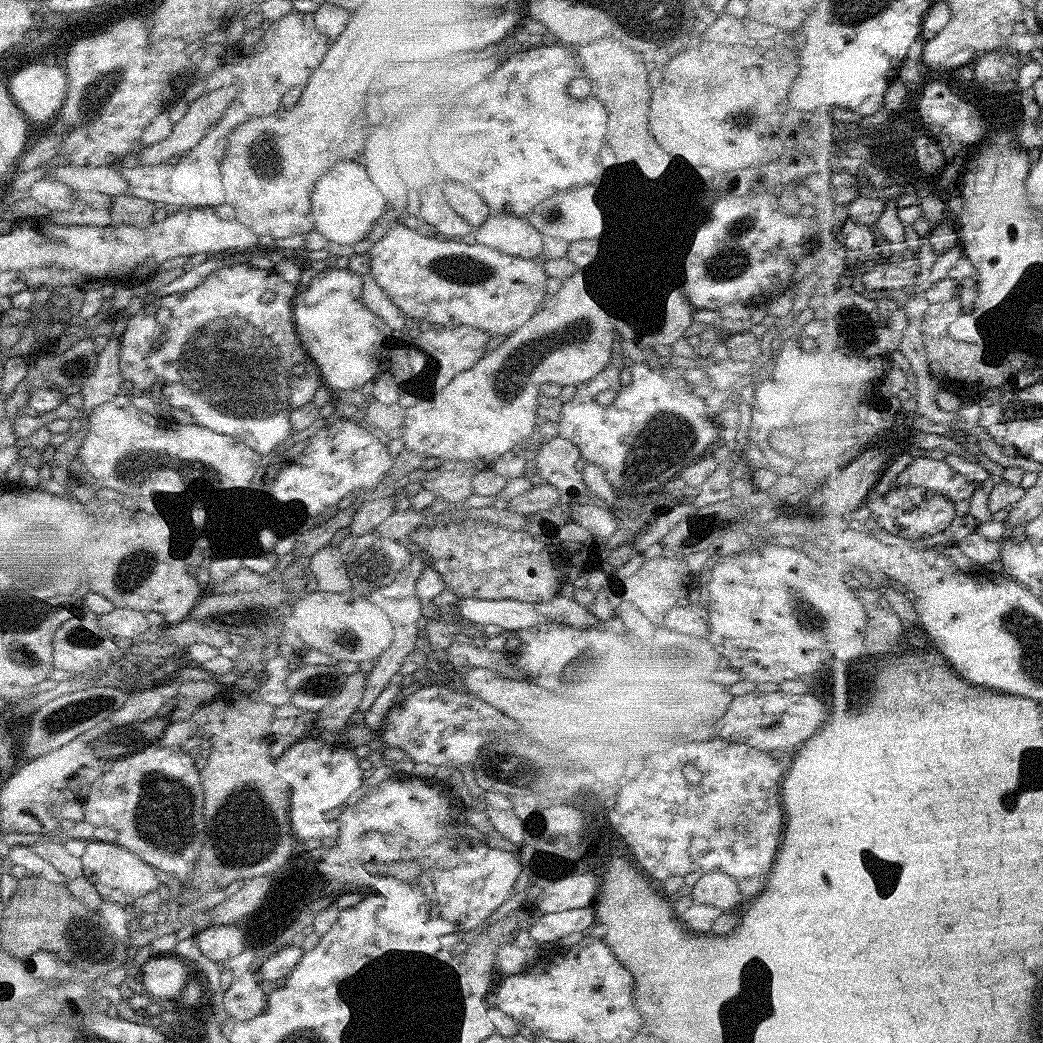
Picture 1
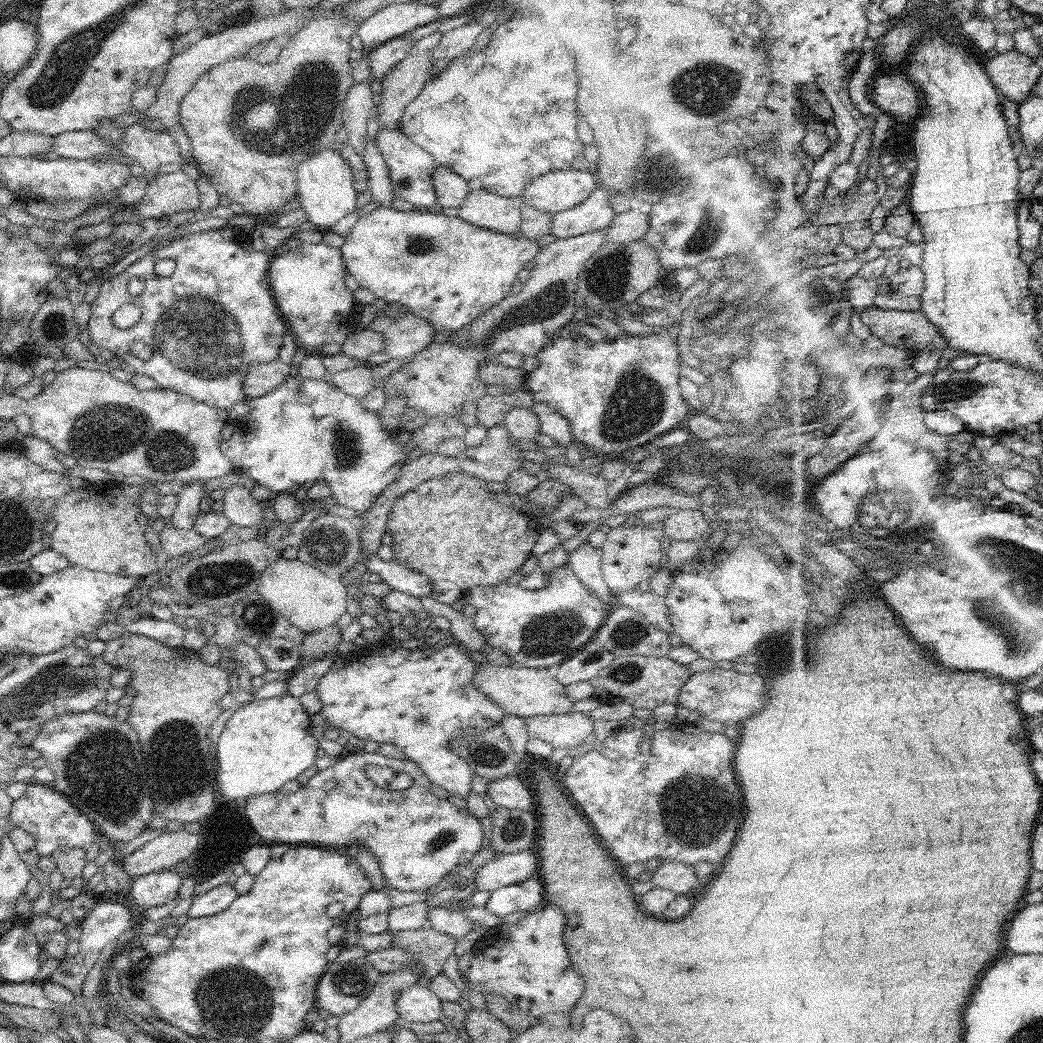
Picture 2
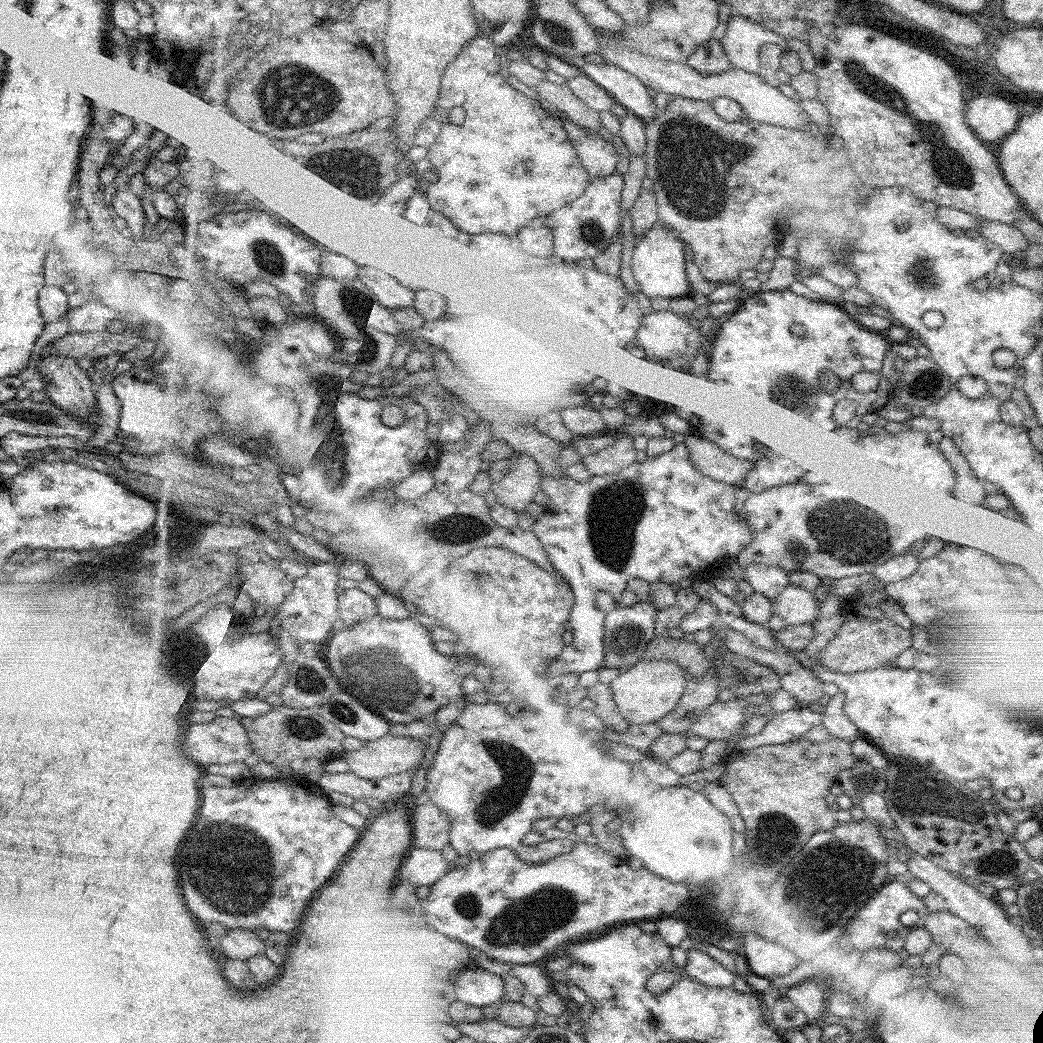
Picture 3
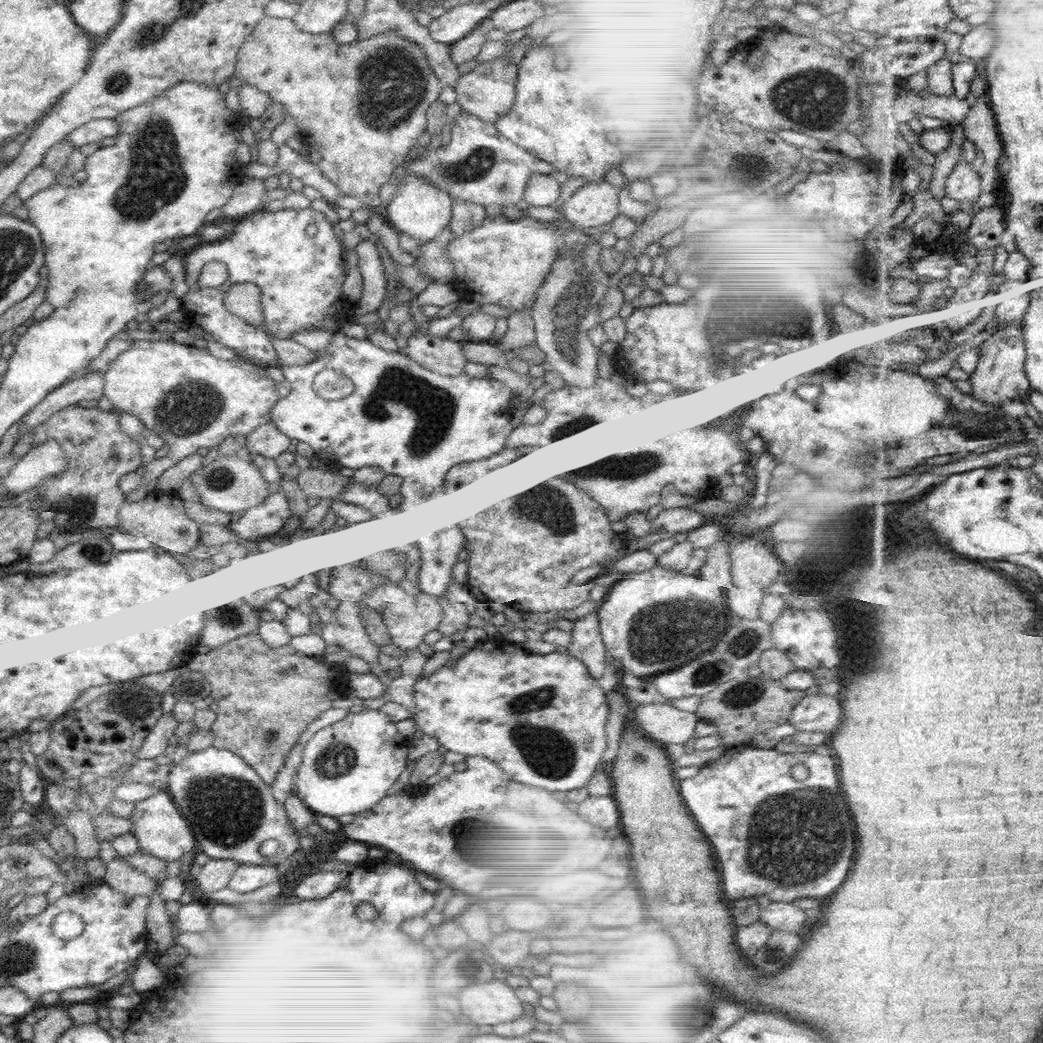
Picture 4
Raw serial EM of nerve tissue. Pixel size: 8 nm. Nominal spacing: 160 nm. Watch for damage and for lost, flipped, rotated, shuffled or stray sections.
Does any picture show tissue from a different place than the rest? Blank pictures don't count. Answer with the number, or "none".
none

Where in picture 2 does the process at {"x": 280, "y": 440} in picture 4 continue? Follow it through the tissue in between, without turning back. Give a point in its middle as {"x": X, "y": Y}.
{"x": 188, "y": 506}

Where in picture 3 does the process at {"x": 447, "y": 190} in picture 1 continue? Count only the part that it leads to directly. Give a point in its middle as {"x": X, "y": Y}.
{"x": 538, "y": 242}

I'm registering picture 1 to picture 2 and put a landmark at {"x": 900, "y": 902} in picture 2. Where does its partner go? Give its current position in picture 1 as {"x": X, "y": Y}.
{"x": 948, "y": 917}

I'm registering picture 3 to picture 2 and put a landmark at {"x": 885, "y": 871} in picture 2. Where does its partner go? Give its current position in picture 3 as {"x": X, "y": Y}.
{"x": 53, "y": 886}

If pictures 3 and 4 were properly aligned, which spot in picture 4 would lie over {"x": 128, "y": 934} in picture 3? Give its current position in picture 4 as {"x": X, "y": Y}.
{"x": 892, "y": 915}

